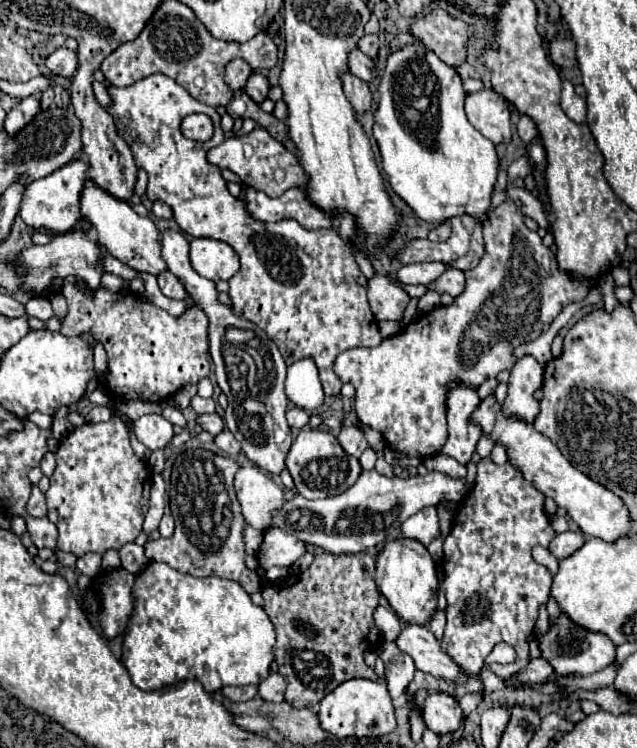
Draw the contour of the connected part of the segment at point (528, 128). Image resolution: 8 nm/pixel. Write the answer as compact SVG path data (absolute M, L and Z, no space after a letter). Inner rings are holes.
M521 116L519 124L517 124L517 132L519 132L519 138L525 144L529 144L535 138L535 122L529 116Z

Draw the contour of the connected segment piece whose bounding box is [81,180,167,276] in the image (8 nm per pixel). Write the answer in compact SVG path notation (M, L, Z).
M87 180L87 186L83 188L83 198L81 198L81 210L83 216L91 220L91 224L99 232L99 244L119 262L125 266L133 268L135 272L147 272L153 276L159 276L161 272L167 270L167 264L161 258L161 242L159 242L159 232L149 218L141 218L139 214L133 212L133 208L101 188L97 188L91 180Z

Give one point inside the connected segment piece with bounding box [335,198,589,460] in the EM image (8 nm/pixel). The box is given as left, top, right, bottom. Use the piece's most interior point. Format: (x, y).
(512, 296)

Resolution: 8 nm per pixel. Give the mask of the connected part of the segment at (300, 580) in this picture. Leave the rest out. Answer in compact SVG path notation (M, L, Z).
M331 552L317 554L307 570L273 582L261 594L265 598L263 610L271 618L277 632L273 652L279 672L283 674L283 678L287 678L287 702L291 702L291 706L311 708L319 704L339 684L351 678L377 680L373 668L363 662L363 654L367 650L375 650L379 642L383 642L373 618L379 606L379 592L375 586L375 558L369 552L339 556Z

